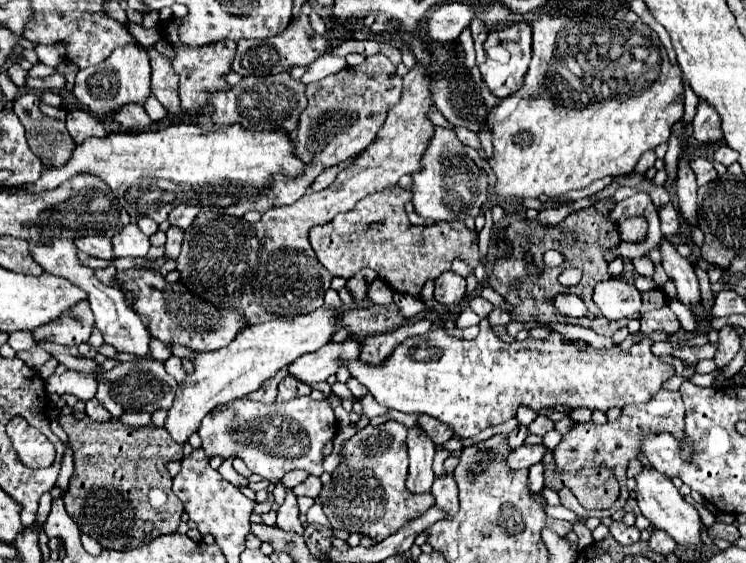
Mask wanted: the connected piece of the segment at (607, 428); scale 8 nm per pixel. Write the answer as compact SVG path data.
M661 389L657 395L653 395L647 403L643 405L631 405L631 407L623 407L621 409L621 415L617 421L607 421L603 425L597 425L593 421L589 423L577 423L569 433L563 435L563 441L559 443L559 447L553 451L553 457L555 457L555 463L561 471L571 471L571 469L581 469L581 467L605 467L605 469L611 469L615 479L619 481L619 487L621 487L621 493L617 497L617 501L607 509L607 511L587 511L579 505L577 497L567 489L563 487L559 491L559 503L565 507L565 509L571 509L573 513L577 513L579 517L583 519L589 519L589 517L609 517L613 515L617 509L621 509L629 497L629 491L627 491L627 477L625 477L625 471L627 471L627 463L639 455L639 447L641 447L641 441L645 435L651 435L651 433L671 433L679 440L682 440L683 445L688 444L688 454L682 454L683 460L692 460L692 443L685 438L685 405L681 401L681 395L679 391L667 391L667 389Z

